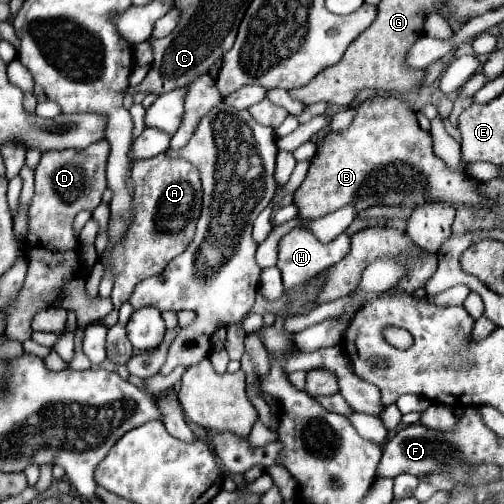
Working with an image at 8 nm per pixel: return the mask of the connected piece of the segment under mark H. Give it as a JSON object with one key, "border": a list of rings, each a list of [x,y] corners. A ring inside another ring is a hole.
{"border":[[[292,229],[282,241],[280,241],[280,257],[278,257],[278,269],[282,271],[284,289],[302,289],[308,281],[312,281],[316,275],[326,271],[330,265],[336,265],[346,253],[350,251],[350,237],[342,233],[336,237],[330,245],[322,245],[312,233],[306,233],[304,229]]]}

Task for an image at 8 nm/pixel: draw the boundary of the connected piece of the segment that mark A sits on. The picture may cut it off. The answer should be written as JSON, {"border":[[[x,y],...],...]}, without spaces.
{"border":[[[156,155],[150,159],[134,161],[132,165],[132,179],[134,179],[134,215],[130,229],[118,245],[120,249],[112,249],[106,257],[94,265],[86,279],[88,295],[96,295],[96,289],[104,277],[106,267],[110,265],[114,271],[114,289],[112,289],[112,303],[114,309],[120,309],[134,291],[138,281],[146,277],[158,275],[164,267],[184,253],[184,249],[194,239],[196,221],[200,217],[202,205],[202,187],[200,187],[200,173],[188,161],[170,161],[166,155]]]}

